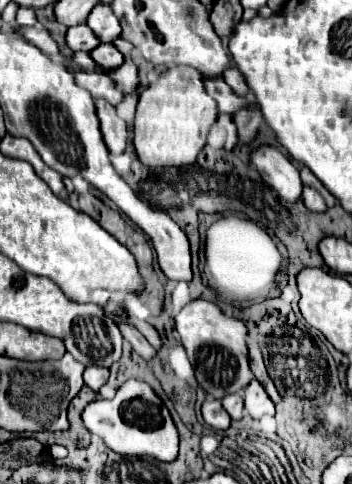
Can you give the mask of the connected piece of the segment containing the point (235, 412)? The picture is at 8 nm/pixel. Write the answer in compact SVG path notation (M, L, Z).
M230 394L222 398L222 406L228 410L232 420L240 420L243 417L244 401L240 394Z

